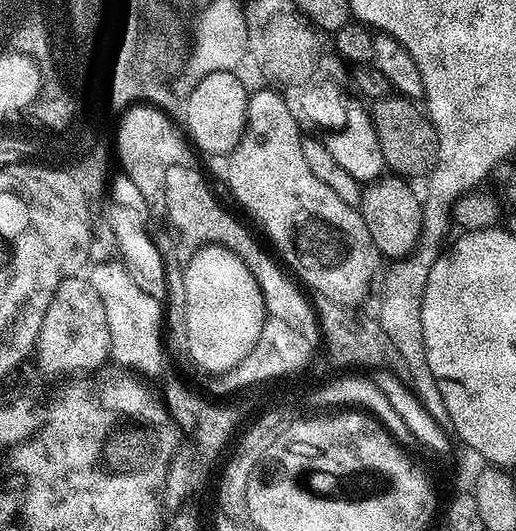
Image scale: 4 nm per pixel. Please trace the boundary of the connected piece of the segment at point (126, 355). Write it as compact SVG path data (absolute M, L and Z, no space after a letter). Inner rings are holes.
M117 263L117 265L99 265L95 269L95 274L90 274L89 280L92 285L95 286L95 290L97 291L97 295L101 295L101 304L105 306L105 315L107 316L107 322L109 323L109 339L111 340L111 355L110 360L112 362L116 361L116 366L122 367L127 371L134 371L139 375L147 375L143 373L159 373L163 369L163 359L165 361L165 337L164 337L164 329L165 329L165 309L161 304L160 298L154 297L153 295L146 294L145 291L141 289L134 282L133 275L130 274L130 271L127 270L127 267L123 263Z

